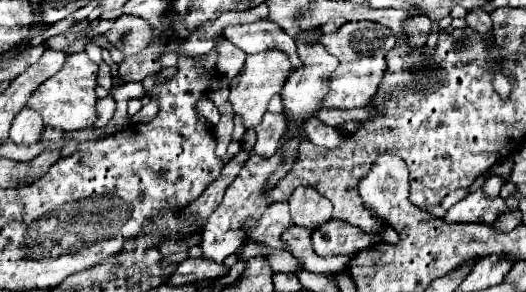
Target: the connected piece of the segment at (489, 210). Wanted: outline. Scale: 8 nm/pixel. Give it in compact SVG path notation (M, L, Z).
M481 191L469 193L465 199L457 201L445 215L443 221L449 223L487 223L497 221L499 215L505 213L505 201L501 197L487 199Z

